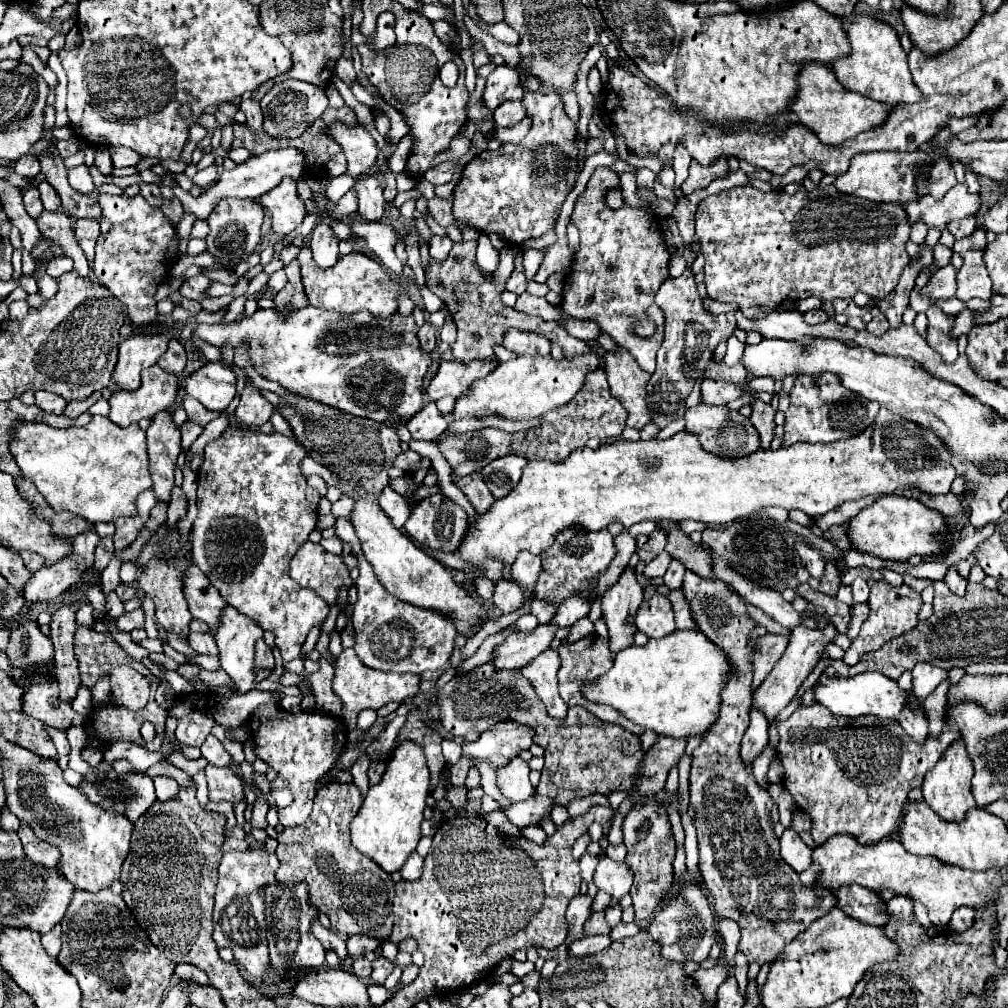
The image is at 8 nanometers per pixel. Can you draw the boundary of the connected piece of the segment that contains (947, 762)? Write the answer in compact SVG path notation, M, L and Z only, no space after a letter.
M954 741L946 749L946 753L940 757L940 761L934 765L934 769L930 769L924 775L924 781L922 781L922 787L920 787L922 793L924 793L924 801L944 821L962 821L966 817L966 811L976 805L974 797L972 797L972 789L970 789L972 775L974 775L972 759L966 751L964 741Z

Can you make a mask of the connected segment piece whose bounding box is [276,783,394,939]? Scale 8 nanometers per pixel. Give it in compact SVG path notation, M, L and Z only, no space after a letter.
M328 783L324 789L316 793L314 809L304 825L284 829L278 833L278 849L276 855L280 859L280 867L276 871L276 879L282 883L300 883L306 881L312 891L312 903L328 915L334 929L338 929L344 935L368 935L368 937L390 937L392 931L392 897L394 897L394 883L384 869L380 869L376 863L368 861L362 853L352 849L350 843L350 821L358 813L362 805L362 795L352 783Z

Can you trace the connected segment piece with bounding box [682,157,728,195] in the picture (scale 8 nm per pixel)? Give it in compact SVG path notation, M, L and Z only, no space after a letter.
M724 157L716 159L712 165L700 165L700 163L696 163L692 159L692 163L690 163L690 175L682 183L682 191L684 191L684 195L690 195L696 189L708 187L714 179L726 177L726 173L728 173L728 161Z

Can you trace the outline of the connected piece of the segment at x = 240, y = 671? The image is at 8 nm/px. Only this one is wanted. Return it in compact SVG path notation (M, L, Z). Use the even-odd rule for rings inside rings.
M226 605L220 613L220 621L218 621L218 629L214 633L216 645L220 649L220 667L232 677L232 681L236 683L240 693L246 693L250 689L254 689L254 643L256 639L262 637L262 629L256 621L244 617L242 613L238 613L236 609L232 609L230 605Z

